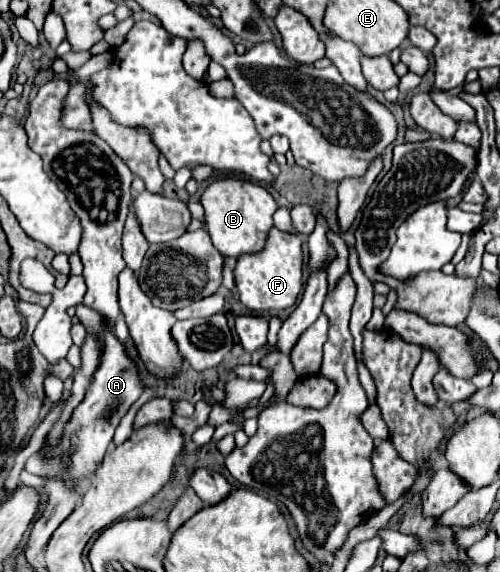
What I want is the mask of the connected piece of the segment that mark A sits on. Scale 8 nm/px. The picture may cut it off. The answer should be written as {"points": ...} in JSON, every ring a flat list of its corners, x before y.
{"points":[[107,332,103,358,95,374,95,382,91,384,87,398,75,408,75,414,67,424,67,434,63,434,63,446,59,446,59,450,55,450,55,458,51,458,53,466,47,466,47,462,43,462,39,454,33,454,27,460,25,470,37,476,63,476,65,480,71,482,81,482,83,478,91,476,97,464,103,460,103,454,109,442,113,440,113,432,119,426,119,420,127,414,131,404,141,394,143,394,143,386,137,374,137,366,127,358,123,344,111,332]]}

